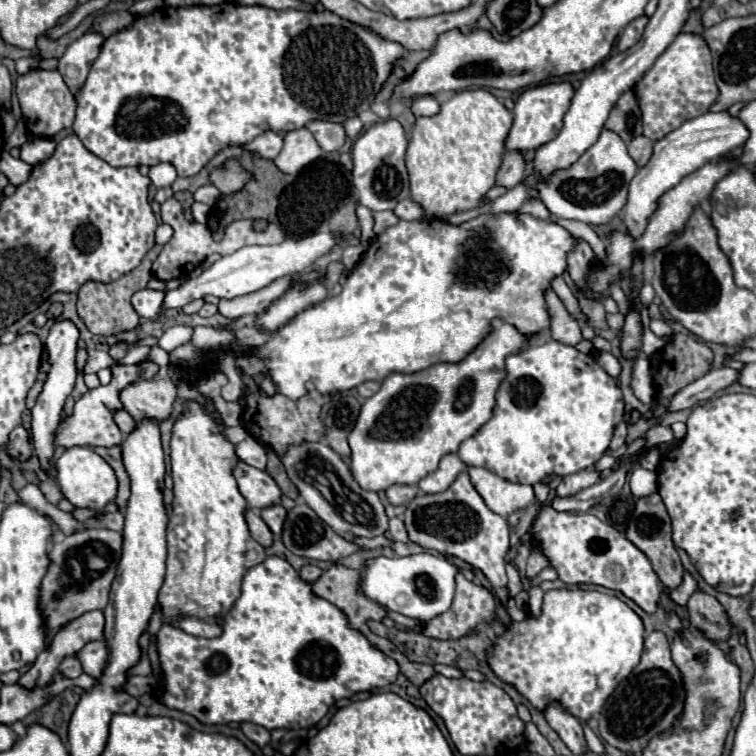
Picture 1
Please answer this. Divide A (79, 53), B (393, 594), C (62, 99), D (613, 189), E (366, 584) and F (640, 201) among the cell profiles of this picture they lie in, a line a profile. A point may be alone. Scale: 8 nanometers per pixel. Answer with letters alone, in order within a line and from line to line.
A
B E
C
D
F

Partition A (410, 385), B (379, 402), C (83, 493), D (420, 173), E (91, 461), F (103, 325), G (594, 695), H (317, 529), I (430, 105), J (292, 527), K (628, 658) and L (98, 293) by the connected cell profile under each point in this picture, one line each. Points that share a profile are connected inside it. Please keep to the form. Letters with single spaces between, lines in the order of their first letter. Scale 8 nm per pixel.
A B
C E
D
F L
G K
H J
I

